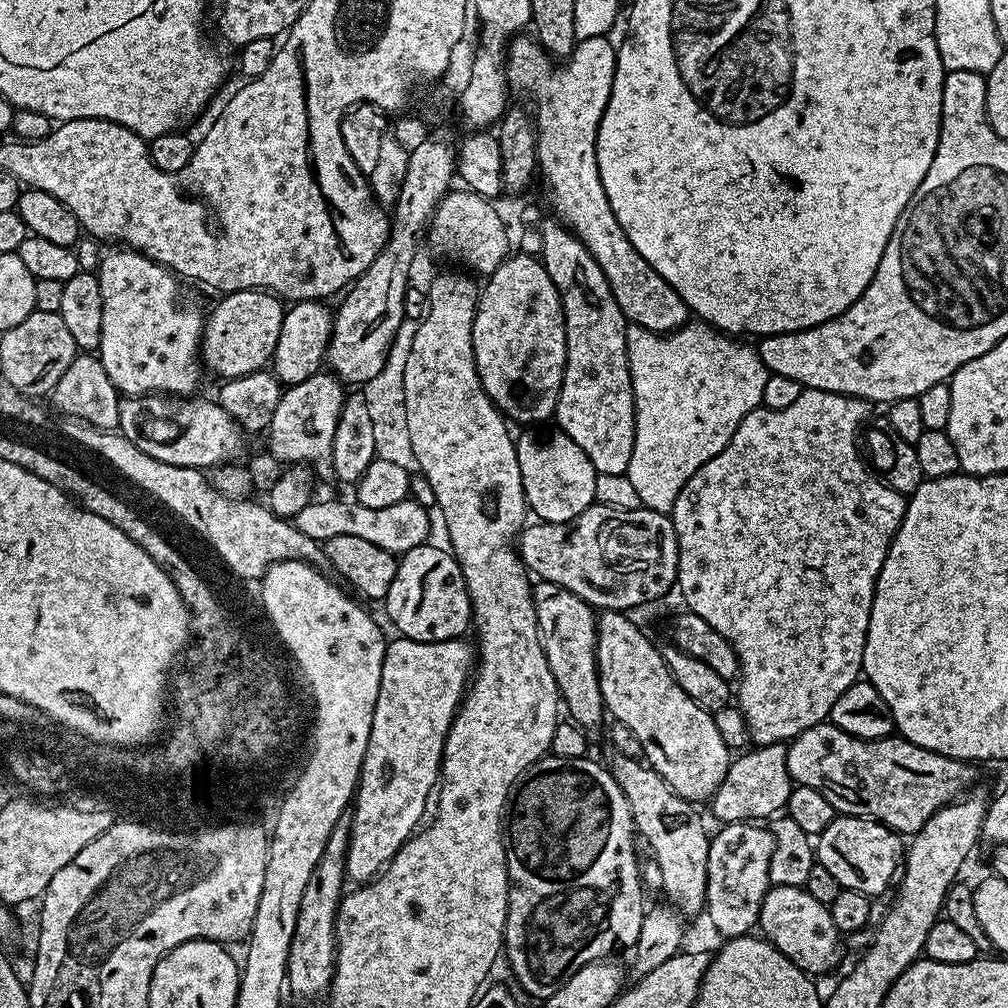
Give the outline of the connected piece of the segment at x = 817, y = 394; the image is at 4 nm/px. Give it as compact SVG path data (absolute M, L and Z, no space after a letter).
M804 388L798 394L798 399L792 405L786 406L786 410L770 410L763 406L756 408L750 414L746 414L746 418L742 418L738 430L734 430L734 438L730 438L730 442L726 442L724 449L714 458L710 458L710 462L706 462L706 466L698 469L694 474L694 478L690 478L690 482L686 482L686 486L682 486L682 490L672 507L670 515L672 525L676 531L676 541L680 547L678 550L678 570L676 571L678 592L684 595L684 600L688 603L685 604L687 611L698 614L698 618L706 618L706 622L710 622L710 626L714 626L714 630L718 630L718 634L722 634L722 638L726 638L726 642L730 642L730 646L736 651L738 685L740 684L740 689L738 687L735 689L734 696L737 701L740 699L738 707L740 713L744 715L744 721L748 727L748 735L753 745L763 746L766 744L791 742L798 734L810 730L810 726L825 723L832 715L834 702L838 702L838 698L851 684L855 684L857 680L861 679L864 666L866 634L870 626L870 610L872 609L872 599L876 593L876 579L882 570L882 562L886 562L888 547L892 545L892 539L896 537L896 532L900 529L900 523L908 509L905 493L894 490L889 484L884 483L862 459L861 445L860 448L856 445L856 435L860 432L860 423L868 416L868 408L870 408L870 404L867 400L857 400L855 396L839 396L836 392L823 392L813 388Z

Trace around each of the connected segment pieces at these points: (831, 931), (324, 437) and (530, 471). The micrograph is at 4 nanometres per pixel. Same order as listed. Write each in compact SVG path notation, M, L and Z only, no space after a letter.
M769 887L762 902L758 928L763 939L771 942L783 956L794 962L794 966L813 978L819 978L823 972L830 971L840 960L840 952L836 949L838 933L834 918L830 918L828 905L818 902L818 898L810 898L805 887Z
M321 370L316 375L285 387L280 393L278 410L266 429L268 448L276 460L285 460L285 465L305 464L314 466L317 477L330 482L336 480L332 469L332 443L334 426L338 426L340 411L346 399L346 388L335 375Z
M524 430L521 436L515 437L516 457L518 458L518 470L522 470L522 490L524 491L524 502L529 513L532 512L537 521L546 524L568 524L571 520L576 520L582 510L586 510L596 499L596 477L598 473L582 454L582 446L574 442L566 433L559 430L548 432L545 436L539 436L539 431Z

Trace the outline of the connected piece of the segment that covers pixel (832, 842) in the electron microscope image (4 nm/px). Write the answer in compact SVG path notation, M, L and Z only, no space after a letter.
M837 815L836 819L822 830L815 841L814 856L834 878L838 878L841 888L858 890L862 894L876 898L879 892L888 888L892 879L897 879L905 859L906 844L901 833L893 832L879 820L870 820L862 816Z

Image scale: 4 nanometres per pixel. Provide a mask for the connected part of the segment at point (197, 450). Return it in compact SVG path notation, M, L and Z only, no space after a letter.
M145 394L143 396L124 396L120 402L119 432L138 450L166 462L170 466L212 470L223 462L232 462L244 450L246 433L240 423L226 411L215 399L203 400L200 394Z

